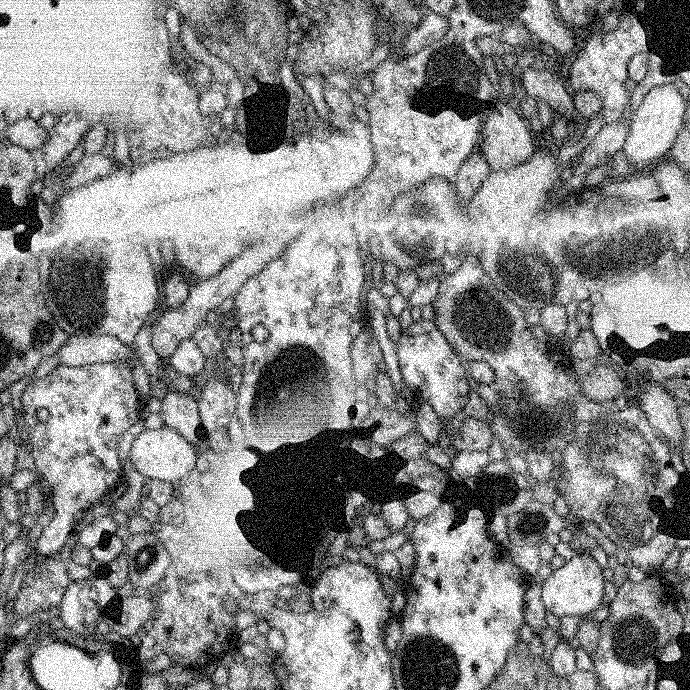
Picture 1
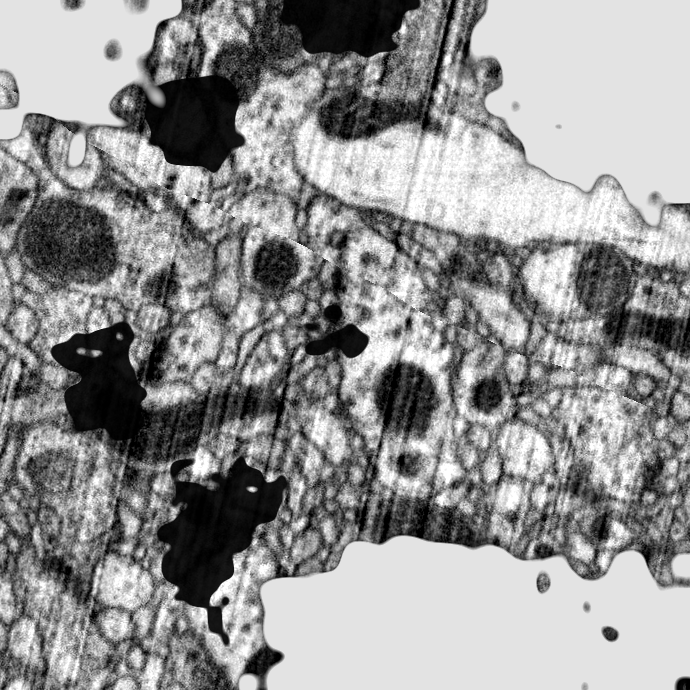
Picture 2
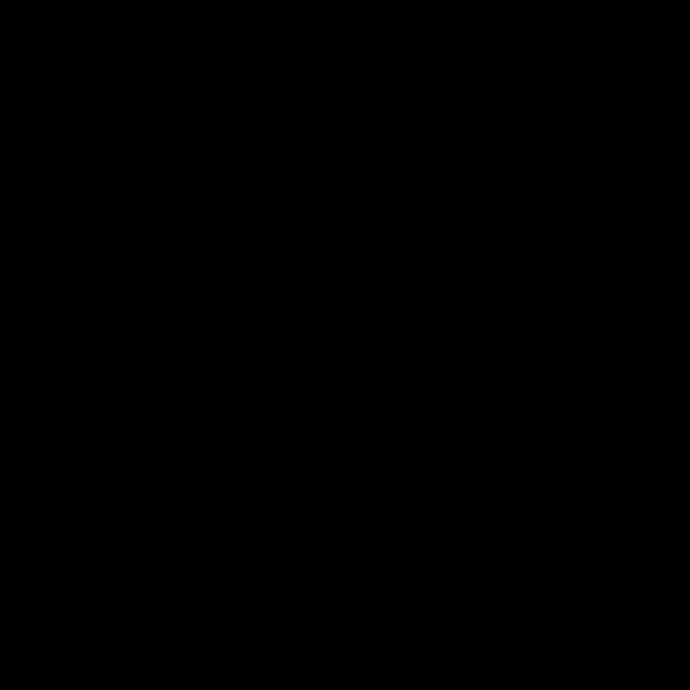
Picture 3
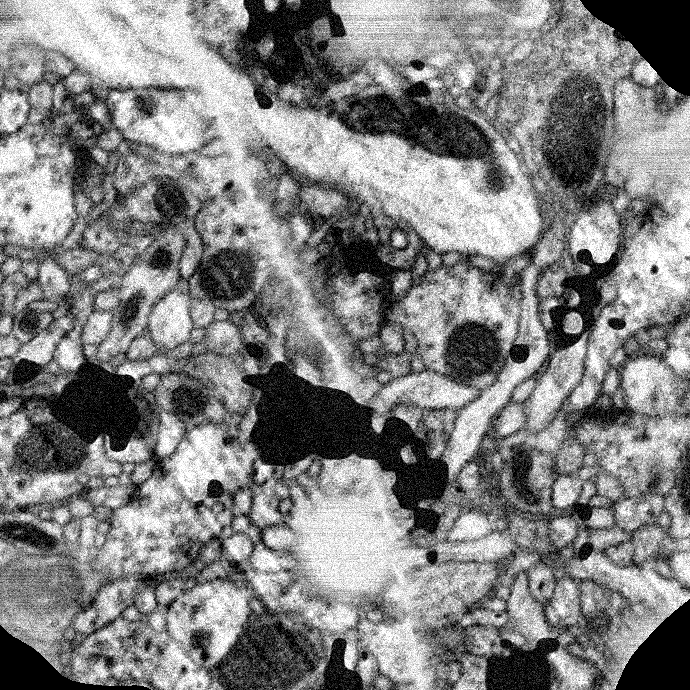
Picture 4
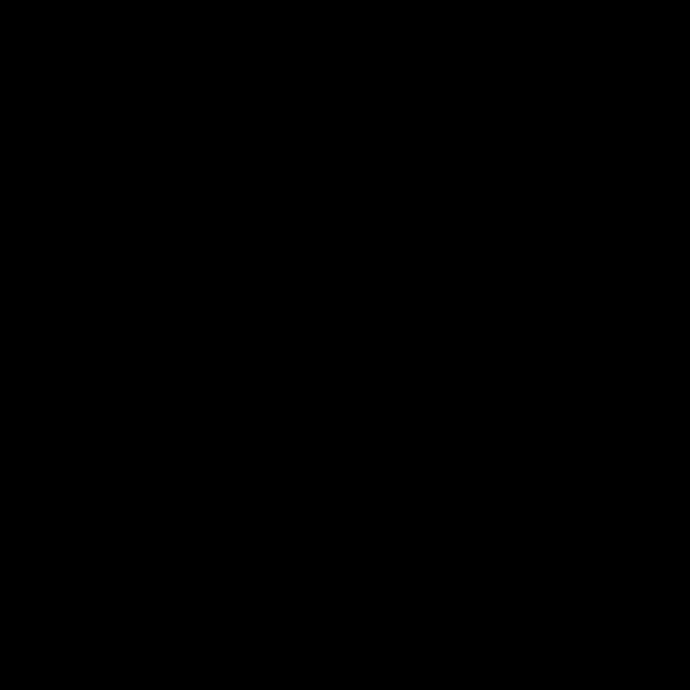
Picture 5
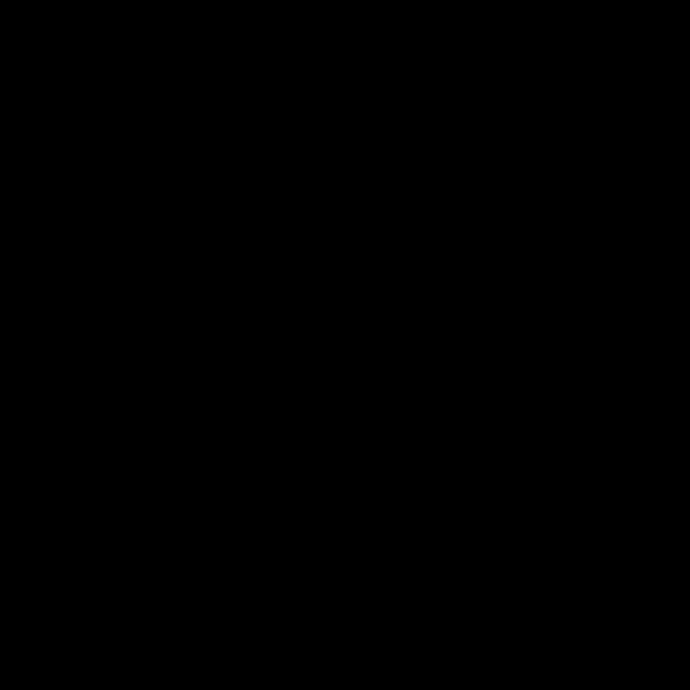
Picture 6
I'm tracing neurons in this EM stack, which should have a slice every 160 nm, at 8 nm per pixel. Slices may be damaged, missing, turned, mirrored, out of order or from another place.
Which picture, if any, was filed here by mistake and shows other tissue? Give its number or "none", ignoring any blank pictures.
none

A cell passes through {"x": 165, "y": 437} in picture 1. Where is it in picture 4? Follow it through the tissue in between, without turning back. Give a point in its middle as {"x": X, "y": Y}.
{"x": 168, "y": 320}

